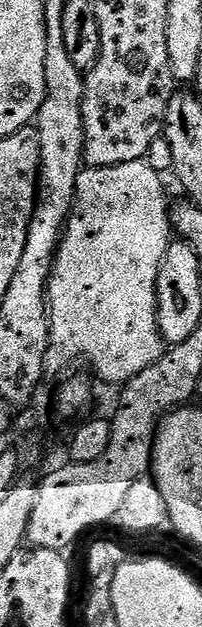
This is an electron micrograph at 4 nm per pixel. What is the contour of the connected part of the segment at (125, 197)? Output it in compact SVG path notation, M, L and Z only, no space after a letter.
M146 161L113 165L112 167L87 167L79 175L77 193L75 194L75 208L71 210L71 220L67 222L67 229L63 232L63 242L59 244L59 253L55 256L55 268L51 270L51 277L47 284L47 300L51 316L51 345L54 352L53 359L59 363L71 363L75 355L83 355L83 359L92 367L90 370L96 376L100 375L107 383L126 385L141 369L149 369L153 361L162 357L165 350L165 340L159 331L159 301L157 295L157 279L167 255L167 248L173 242L173 215L167 212L167 191L163 188L164 176L150 167Z

